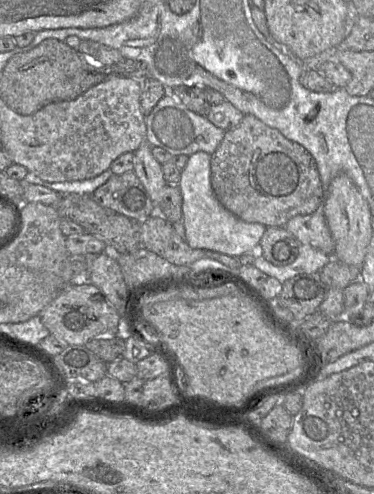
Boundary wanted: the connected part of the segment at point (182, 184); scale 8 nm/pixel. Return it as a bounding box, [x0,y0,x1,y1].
[178,151,267,257]

